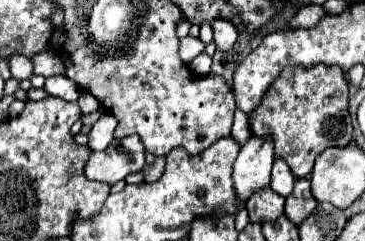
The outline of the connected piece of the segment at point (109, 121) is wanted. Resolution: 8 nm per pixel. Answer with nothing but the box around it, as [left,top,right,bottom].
[89,113,117,151]

